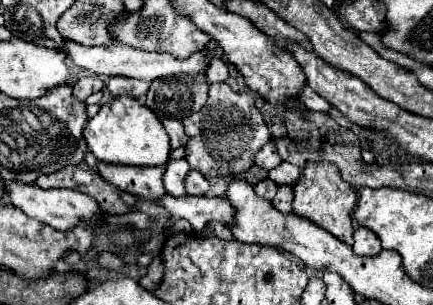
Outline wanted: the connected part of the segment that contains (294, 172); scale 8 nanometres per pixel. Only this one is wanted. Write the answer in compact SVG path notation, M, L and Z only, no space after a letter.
M281 163L281 167L275 167L269 171L269 179L277 185L289 185L293 187L301 179L301 167L295 167L291 163Z

